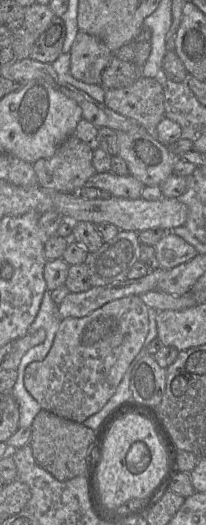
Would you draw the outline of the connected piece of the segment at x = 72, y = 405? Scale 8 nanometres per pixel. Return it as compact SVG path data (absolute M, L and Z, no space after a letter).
M137 295L127 296L118 300L111 301L101 308L93 311L87 316L80 318L66 318L63 319L56 332L53 344L49 350L48 355L40 362L31 363L24 373L24 386L28 393L39 403L42 410L53 413L62 418L83 423L87 418L97 413L115 393L120 384L125 372L128 370L130 364L141 350L146 336L149 331L149 308L143 303Z

